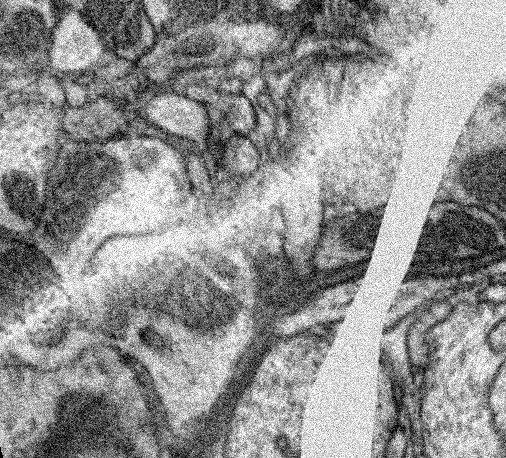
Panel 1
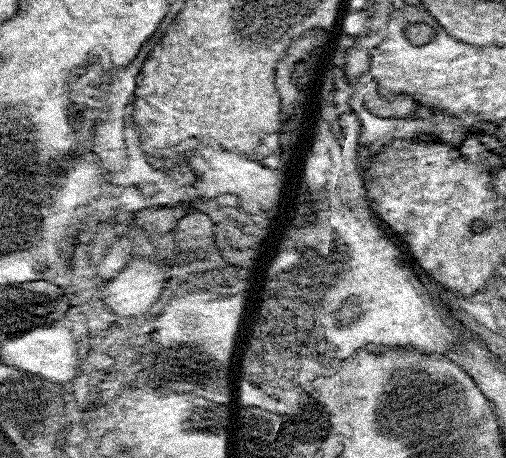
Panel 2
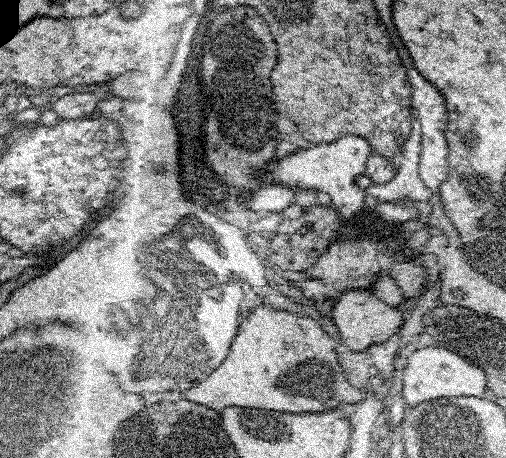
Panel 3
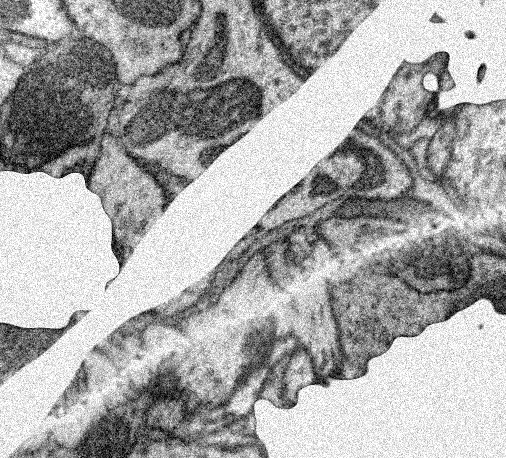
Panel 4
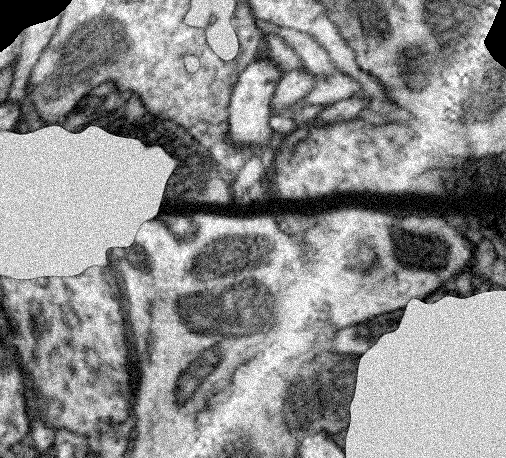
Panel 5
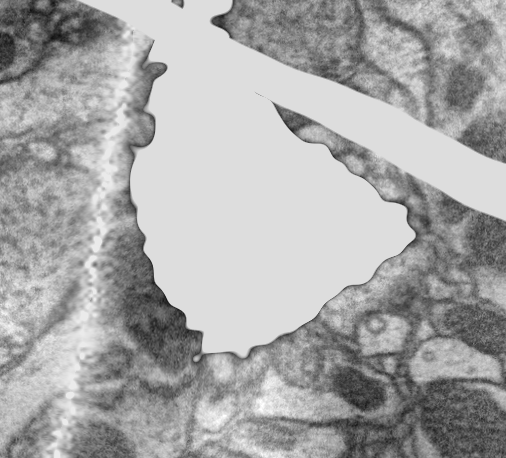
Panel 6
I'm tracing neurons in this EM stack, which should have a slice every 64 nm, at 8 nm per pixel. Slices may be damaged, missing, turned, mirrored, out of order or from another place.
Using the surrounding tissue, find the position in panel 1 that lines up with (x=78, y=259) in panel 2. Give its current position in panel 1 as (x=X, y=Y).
(x=185, y=59)

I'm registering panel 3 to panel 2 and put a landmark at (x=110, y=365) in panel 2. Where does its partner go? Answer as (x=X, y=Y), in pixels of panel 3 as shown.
(x=373, y=384)

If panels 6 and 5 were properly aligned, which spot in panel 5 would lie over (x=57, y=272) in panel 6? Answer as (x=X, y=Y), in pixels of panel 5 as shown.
(x=101, y=308)

